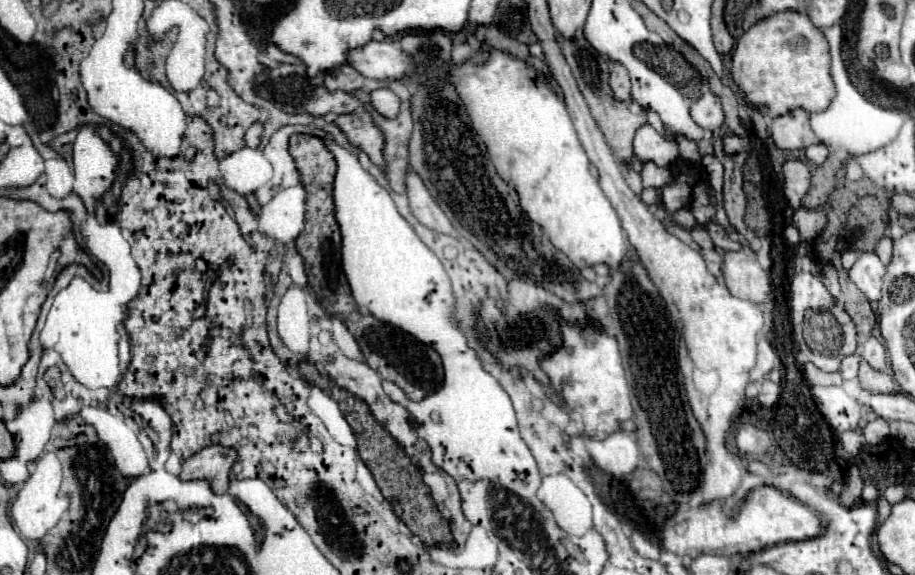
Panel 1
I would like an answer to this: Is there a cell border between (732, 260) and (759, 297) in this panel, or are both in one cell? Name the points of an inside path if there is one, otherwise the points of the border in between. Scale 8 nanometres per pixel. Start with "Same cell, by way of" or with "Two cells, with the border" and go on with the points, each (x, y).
Same cell, by way of (744, 282)

